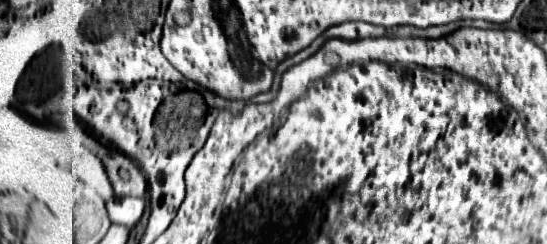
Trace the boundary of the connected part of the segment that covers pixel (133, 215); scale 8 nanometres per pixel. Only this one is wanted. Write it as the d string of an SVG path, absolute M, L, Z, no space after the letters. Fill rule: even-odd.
M111 198L107 202L109 220L113 224L123 224L127 228L133 228L139 222L143 210L145 210L143 198Z

